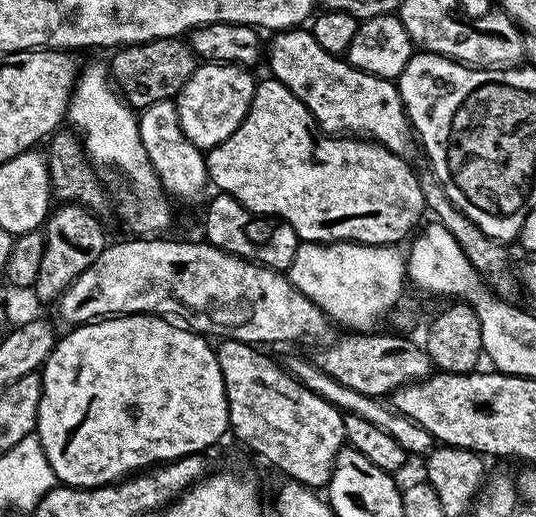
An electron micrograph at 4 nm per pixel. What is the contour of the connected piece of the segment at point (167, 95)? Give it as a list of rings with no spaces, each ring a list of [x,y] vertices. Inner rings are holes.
[[[181,37],[140,42],[137,46],[115,49],[113,54],[114,59],[108,62],[113,85],[134,108],[145,108],[157,102],[173,99],[182,91],[182,85],[196,69],[196,55]]]

